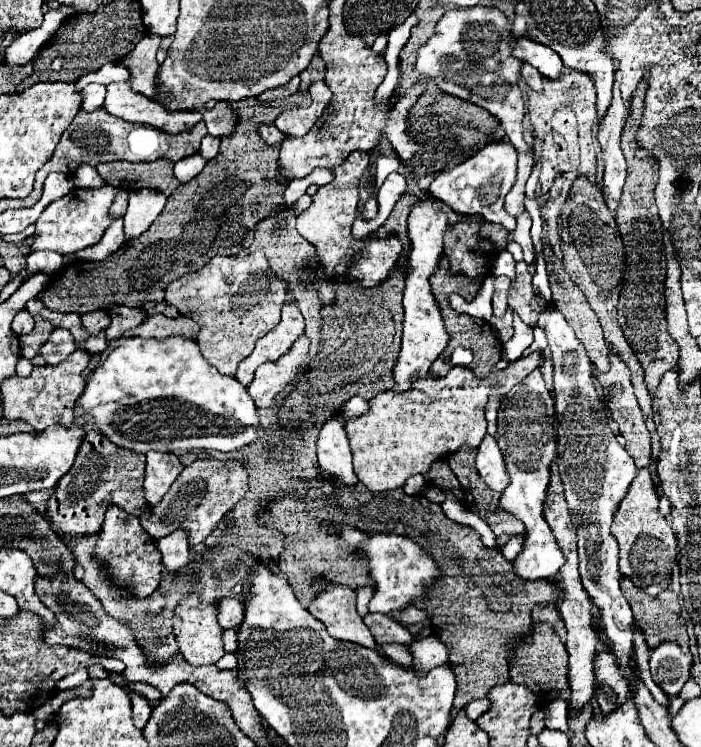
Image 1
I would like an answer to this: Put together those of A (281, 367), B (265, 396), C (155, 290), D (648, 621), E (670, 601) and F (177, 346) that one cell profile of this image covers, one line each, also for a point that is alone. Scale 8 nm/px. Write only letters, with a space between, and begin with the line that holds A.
A B
C
D E
F

